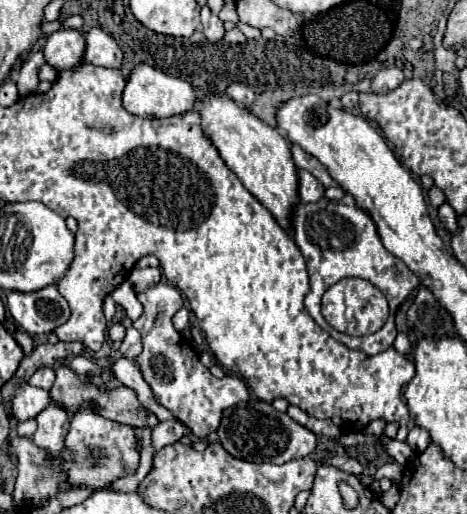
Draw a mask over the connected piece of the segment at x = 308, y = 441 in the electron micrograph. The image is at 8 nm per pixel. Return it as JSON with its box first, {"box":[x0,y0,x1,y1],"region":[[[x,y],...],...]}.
{"box":[218,397,316,465],"region":[[[256,397],[248,401],[236,403],[228,407],[222,415],[218,427],[220,445],[236,459],[244,459],[250,463],[274,463],[282,465],[292,459],[308,457],[316,449],[316,435],[306,427],[300,427],[286,413],[276,411],[270,403],[264,403]]]}

